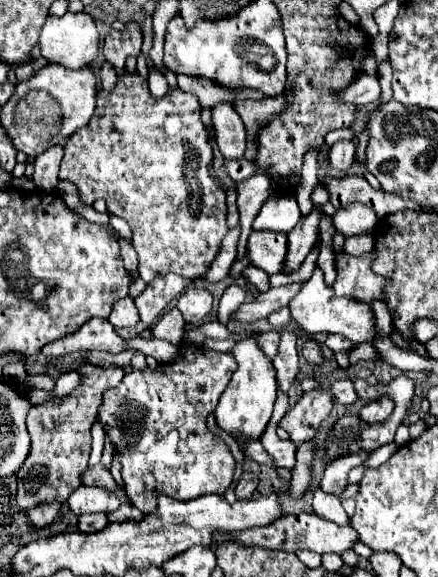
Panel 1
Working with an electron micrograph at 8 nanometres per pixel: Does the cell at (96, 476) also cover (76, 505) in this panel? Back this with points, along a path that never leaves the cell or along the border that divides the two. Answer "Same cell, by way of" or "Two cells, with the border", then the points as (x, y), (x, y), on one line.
Two cells, with the border (82, 485), (98, 486), (99, 488), (110, 490), (112, 493), (118, 495), (118, 499), (122, 503)

